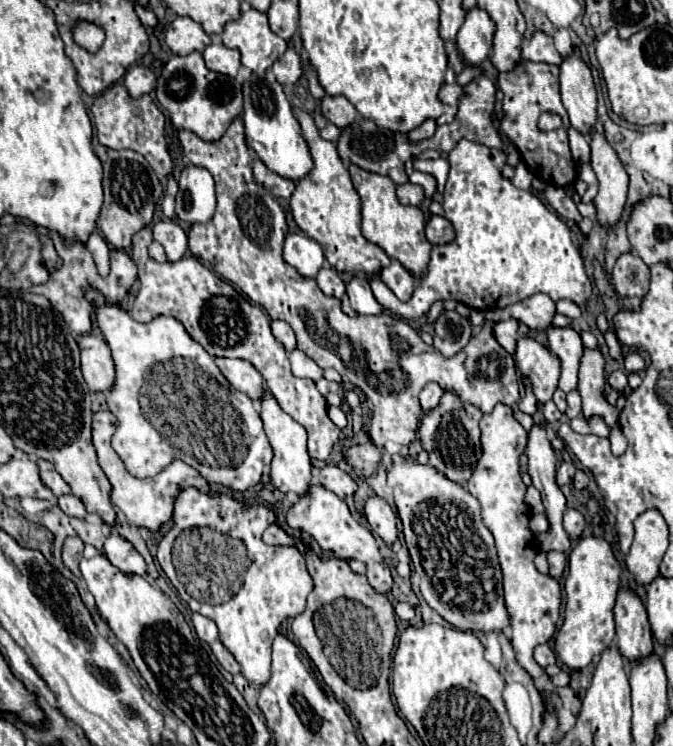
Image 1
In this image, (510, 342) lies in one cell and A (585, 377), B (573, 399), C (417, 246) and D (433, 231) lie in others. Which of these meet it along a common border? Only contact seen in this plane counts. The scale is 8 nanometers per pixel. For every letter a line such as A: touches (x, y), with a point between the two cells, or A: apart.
A: apart
B: apart
C: apart
D: apart

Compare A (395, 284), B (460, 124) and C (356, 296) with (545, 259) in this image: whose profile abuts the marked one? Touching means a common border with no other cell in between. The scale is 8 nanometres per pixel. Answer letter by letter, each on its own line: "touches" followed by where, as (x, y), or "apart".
A: touches (395, 294)
B: touches (476, 142)
C: touches (374, 296)

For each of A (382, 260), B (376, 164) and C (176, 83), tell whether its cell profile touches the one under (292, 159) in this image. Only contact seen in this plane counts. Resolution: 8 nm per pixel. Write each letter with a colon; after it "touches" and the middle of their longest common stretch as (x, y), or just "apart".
A: touches (305, 141)
B: apart
C: touches (243, 100)

